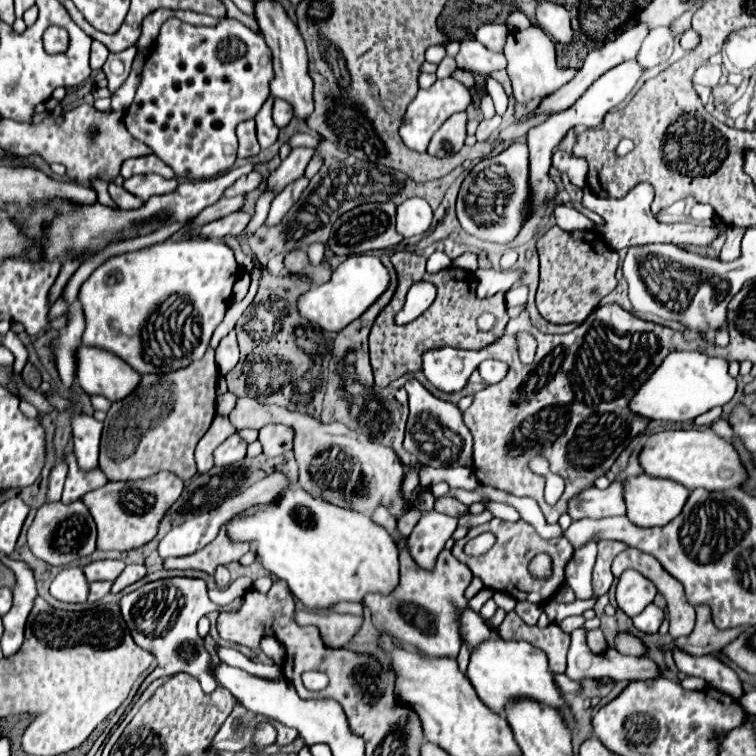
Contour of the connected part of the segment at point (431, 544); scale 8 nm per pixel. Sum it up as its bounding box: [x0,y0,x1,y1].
[408,511,456,569]

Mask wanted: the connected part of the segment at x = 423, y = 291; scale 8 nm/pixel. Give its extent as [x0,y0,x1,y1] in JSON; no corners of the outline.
[395,283,436,325]

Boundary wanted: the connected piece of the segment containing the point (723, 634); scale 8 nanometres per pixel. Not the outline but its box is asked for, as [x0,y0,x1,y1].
[666,607,744,655]

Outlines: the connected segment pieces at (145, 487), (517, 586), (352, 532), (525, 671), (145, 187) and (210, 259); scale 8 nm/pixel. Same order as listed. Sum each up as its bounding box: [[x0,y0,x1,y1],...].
[[82,473,184,551],[452,519,574,603],[228,487,400,611],[468,635,574,725],[124,175,178,201],[78,239,240,375]]

